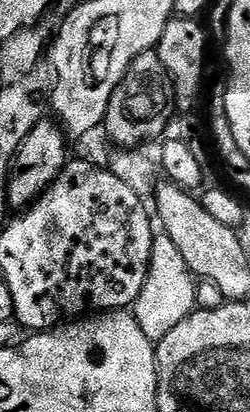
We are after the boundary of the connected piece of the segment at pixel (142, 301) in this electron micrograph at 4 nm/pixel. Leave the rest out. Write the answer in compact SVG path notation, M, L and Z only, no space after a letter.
M166 234L156 235L149 262L149 274L145 278L145 286L141 286L141 294L137 294L133 305L133 315L137 326L145 330L145 338L158 342L174 330L180 322L185 322L192 312L196 311L195 285L197 277L189 270L189 262L185 262L181 250L177 250L173 238Z

